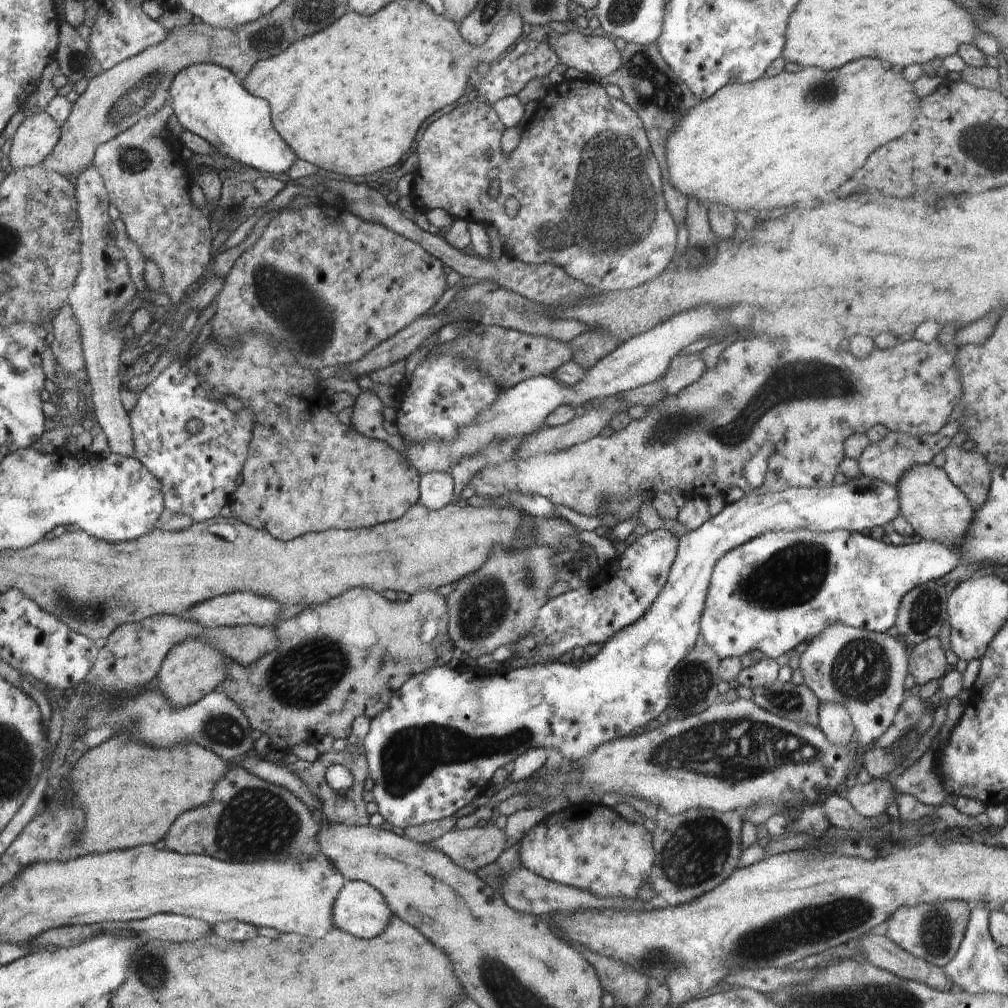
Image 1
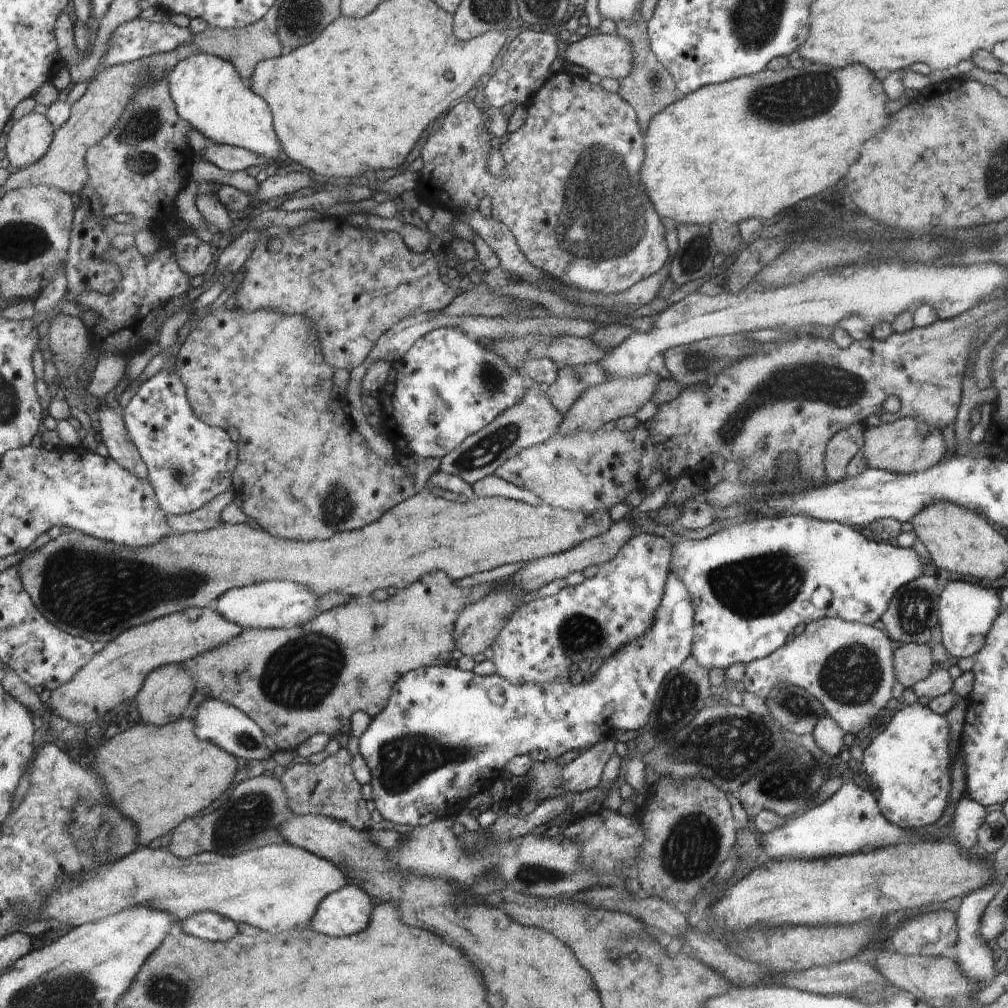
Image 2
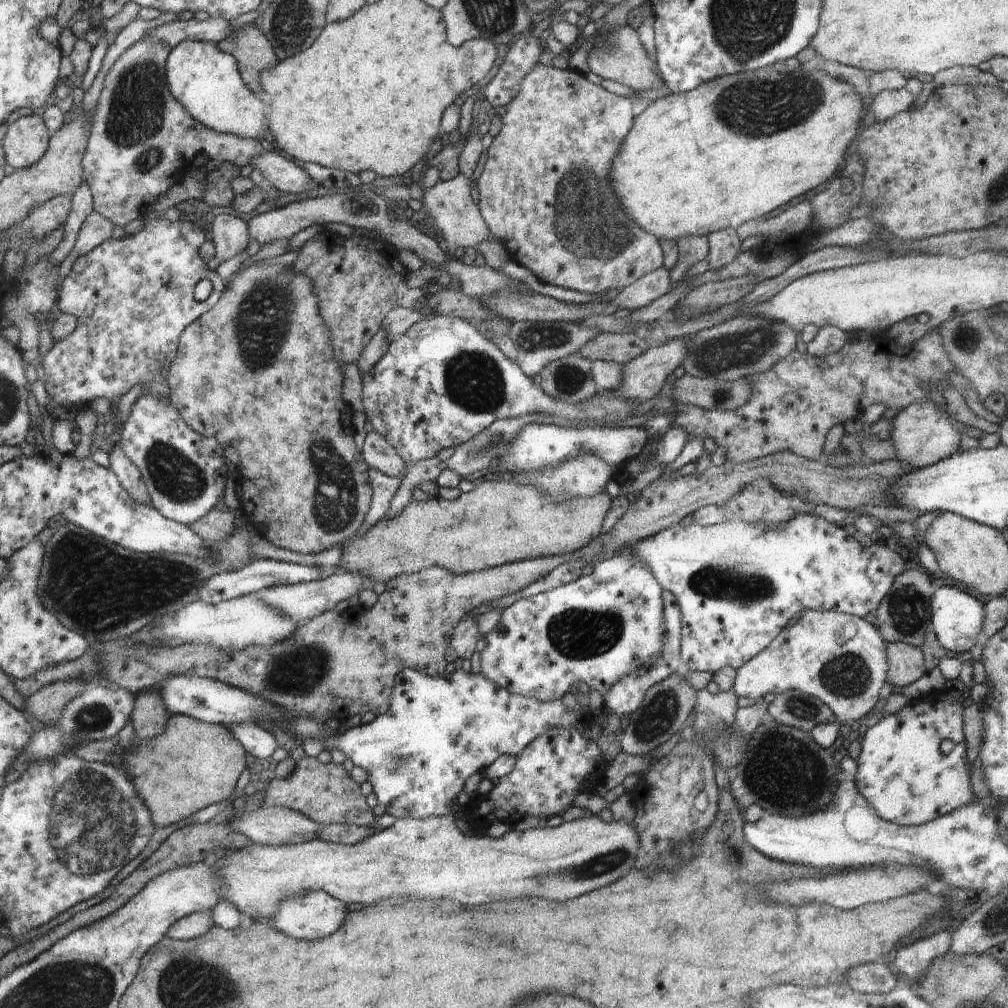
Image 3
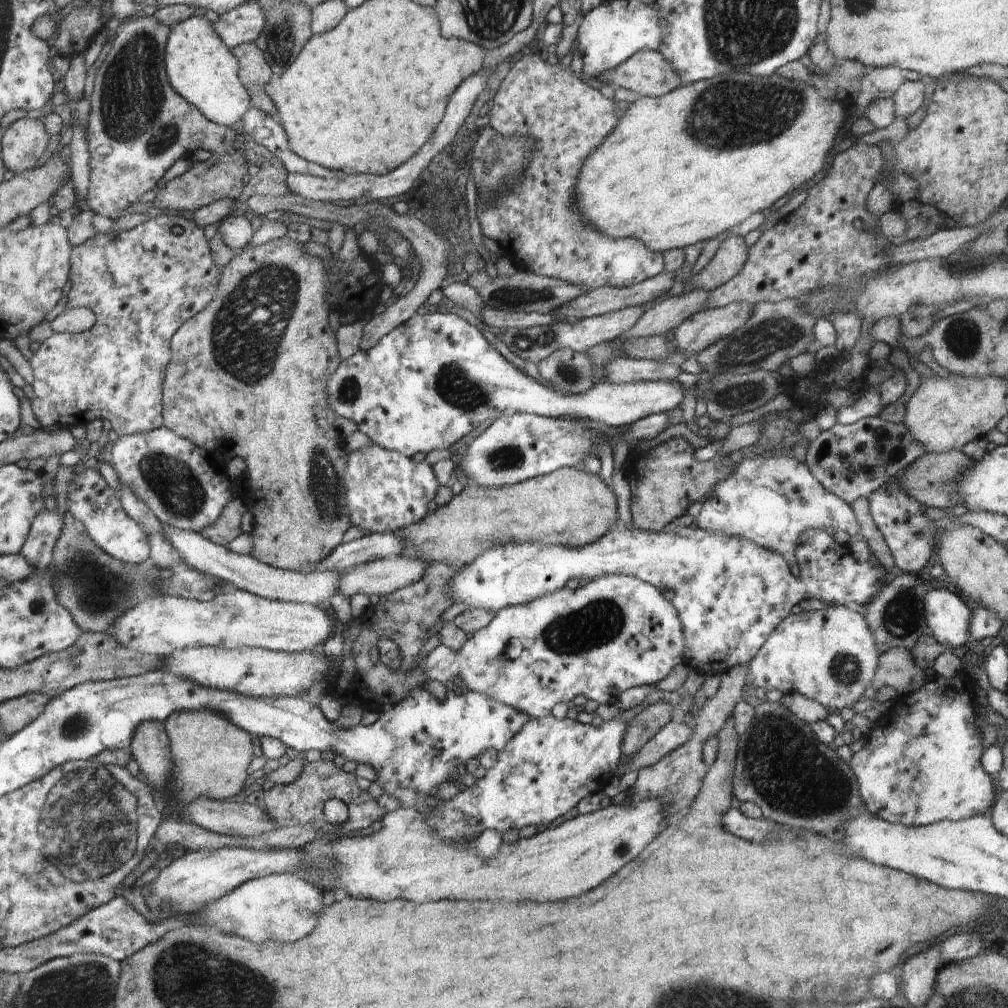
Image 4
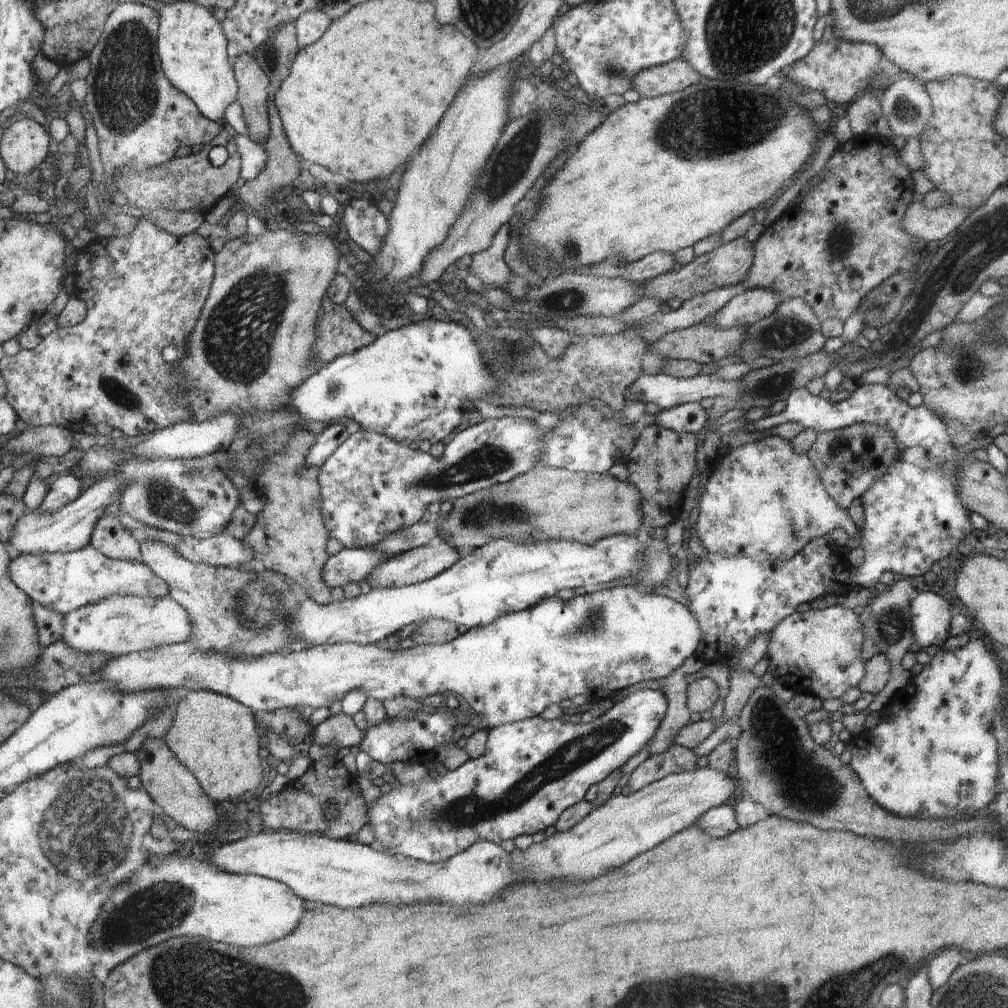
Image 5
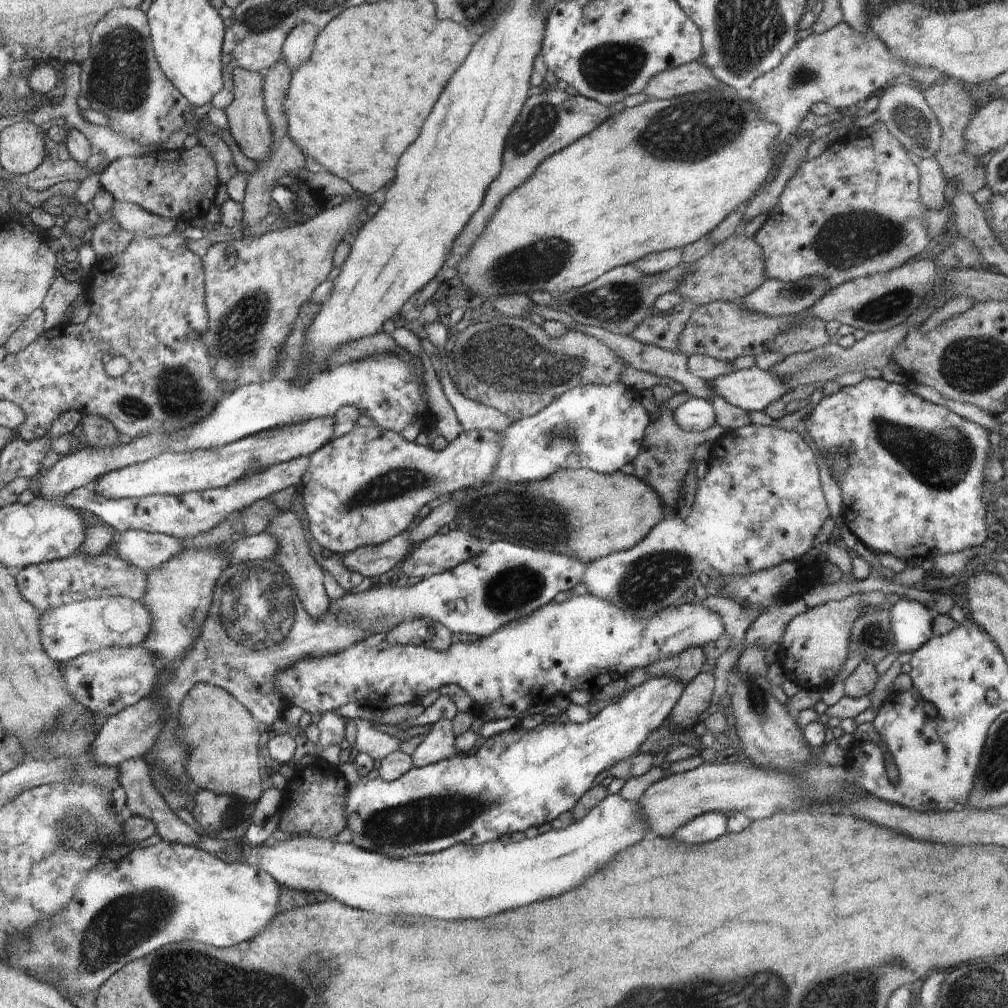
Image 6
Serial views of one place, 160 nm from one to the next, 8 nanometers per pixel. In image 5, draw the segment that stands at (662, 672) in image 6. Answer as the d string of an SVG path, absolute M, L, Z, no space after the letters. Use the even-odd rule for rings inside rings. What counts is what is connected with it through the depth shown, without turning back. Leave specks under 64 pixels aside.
M692 654L692 657L689 657L683 666L680 666L680 669L674 670L670 676L666 676L660 682L665 690L668 706L664 719L660 722L655 732L654 740L650 745L649 756L668 750L670 746L674 745L674 736L684 726L688 726L692 722L691 712L687 706L689 684L686 677L700 671L704 664L696 654Z

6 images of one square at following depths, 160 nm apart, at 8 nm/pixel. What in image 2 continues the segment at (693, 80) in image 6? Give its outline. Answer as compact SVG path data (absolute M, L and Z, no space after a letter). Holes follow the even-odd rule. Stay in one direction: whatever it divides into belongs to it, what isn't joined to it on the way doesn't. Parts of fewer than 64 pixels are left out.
M618 34L584 37L568 46L565 59L601 79L608 77L617 81L628 77L635 65L630 40Z

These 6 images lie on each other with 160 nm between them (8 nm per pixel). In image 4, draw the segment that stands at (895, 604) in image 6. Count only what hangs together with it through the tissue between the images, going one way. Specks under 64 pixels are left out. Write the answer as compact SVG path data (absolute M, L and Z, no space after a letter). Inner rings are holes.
M934 589L925 594L924 599L927 625L930 634L948 650L955 651L958 647L965 648L972 641L970 634L970 623L972 612L970 608L960 600L960 597L948 589Z

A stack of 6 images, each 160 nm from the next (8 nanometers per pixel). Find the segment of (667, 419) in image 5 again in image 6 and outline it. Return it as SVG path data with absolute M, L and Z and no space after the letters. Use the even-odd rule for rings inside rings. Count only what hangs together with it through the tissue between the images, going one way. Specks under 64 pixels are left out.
M692 397L675 410L675 418L684 430L706 431L716 428L713 405Z

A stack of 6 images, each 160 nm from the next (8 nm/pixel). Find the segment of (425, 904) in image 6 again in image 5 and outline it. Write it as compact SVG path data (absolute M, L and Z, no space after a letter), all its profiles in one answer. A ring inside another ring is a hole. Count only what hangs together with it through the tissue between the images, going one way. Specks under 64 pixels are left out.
M266 829L258 836L240 839L237 842L224 844L212 850L206 864L218 868L222 872L240 875L257 875L282 882L295 892L302 900L314 901L319 904L333 905L339 908L364 908L382 902L414 902L414 900L442 900L448 904L466 904L466 902L486 902L494 898L500 890L516 880L512 870L516 862L511 854L500 845L488 841L479 841L464 852L454 854L446 862L434 864L411 859L410 857L396 857L390 855L379 847L365 846L356 842L342 839L330 839L318 833L302 833L295 831L271 831Z

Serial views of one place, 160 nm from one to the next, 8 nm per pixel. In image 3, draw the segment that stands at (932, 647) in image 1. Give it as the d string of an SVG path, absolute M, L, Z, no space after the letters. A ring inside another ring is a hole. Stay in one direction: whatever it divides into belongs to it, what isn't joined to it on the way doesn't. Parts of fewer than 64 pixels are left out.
M888 643L888 658L889 682L894 687L911 685L927 672L921 647L908 643Z

